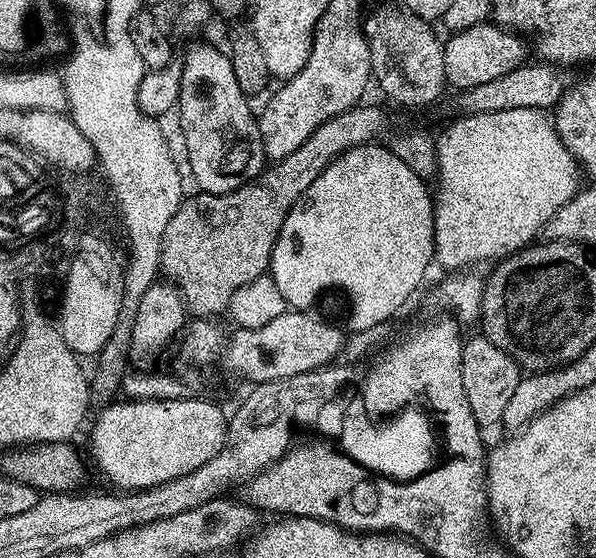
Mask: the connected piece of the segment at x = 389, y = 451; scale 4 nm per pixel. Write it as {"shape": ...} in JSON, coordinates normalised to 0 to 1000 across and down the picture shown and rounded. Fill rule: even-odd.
{"shape":[[[594,706],[574,735],[567,799],[582,823],[612,844],[685,867],[685,862],[716,851],[727,841],[735,785],[723,747],[710,733],[690,728],[656,747],[633,753],[616,742],[606,708]]]}

